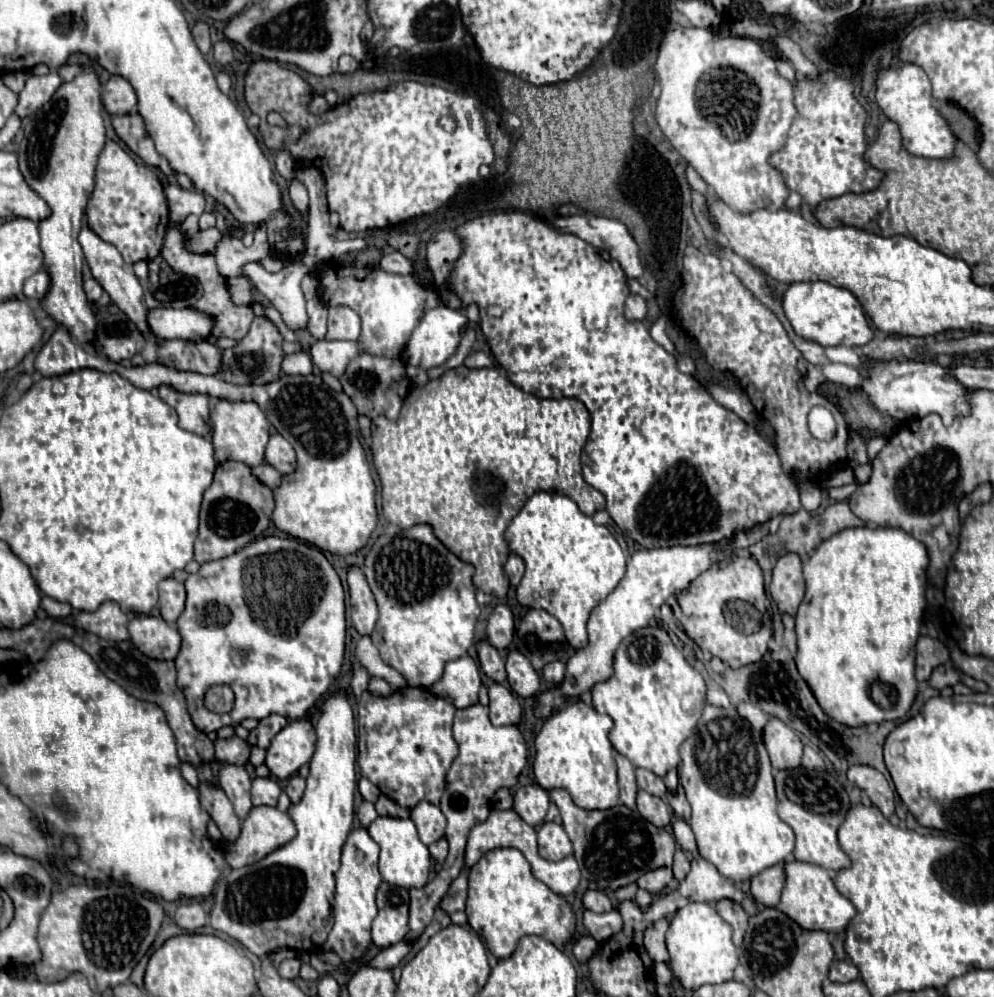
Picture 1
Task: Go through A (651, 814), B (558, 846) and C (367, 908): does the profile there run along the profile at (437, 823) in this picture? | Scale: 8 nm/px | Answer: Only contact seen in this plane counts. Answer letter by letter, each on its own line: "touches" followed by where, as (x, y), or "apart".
A: apart
B: apart
C: apart

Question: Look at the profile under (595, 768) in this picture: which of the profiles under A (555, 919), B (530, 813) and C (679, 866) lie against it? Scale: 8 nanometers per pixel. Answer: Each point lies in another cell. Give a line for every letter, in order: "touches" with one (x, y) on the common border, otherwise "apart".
A: apart
B: touches (540, 786)
C: apart

